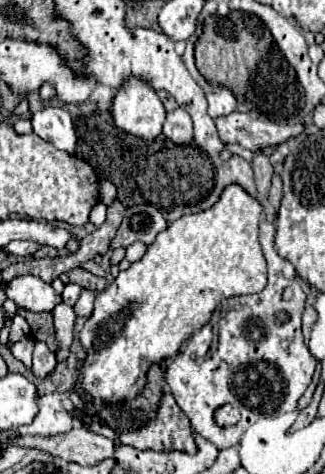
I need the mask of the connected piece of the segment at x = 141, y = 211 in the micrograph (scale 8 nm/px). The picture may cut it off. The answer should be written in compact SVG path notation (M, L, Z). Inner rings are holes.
M149 203L133 205L127 209L123 217L123 223L111 241L111 249L129 247L135 241L151 245L155 237L165 229L167 229L167 221L163 219L163 213L157 207Z

